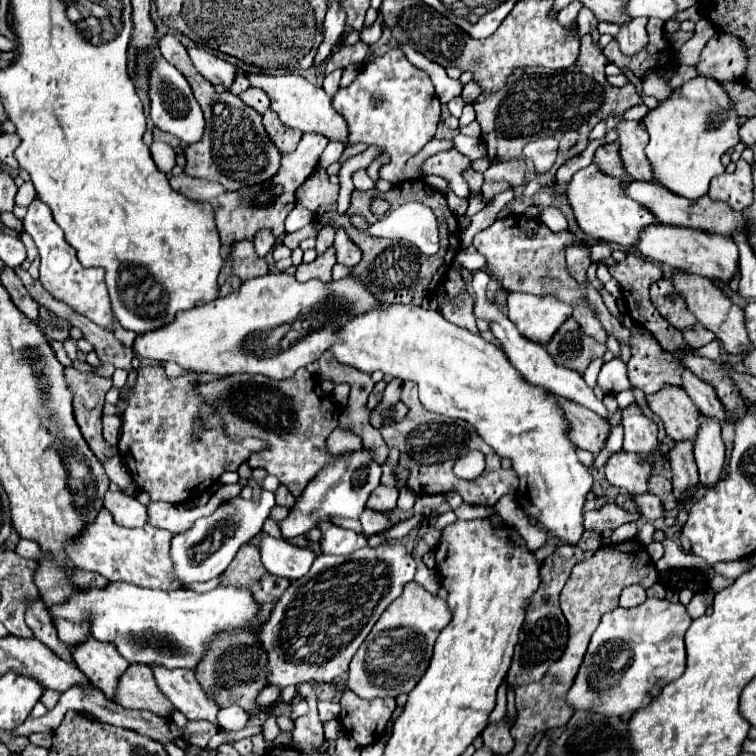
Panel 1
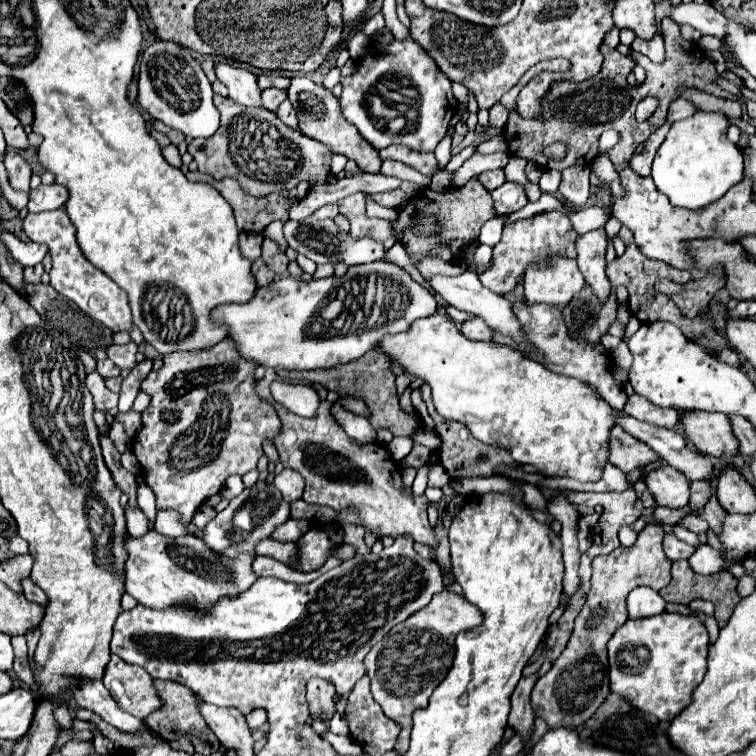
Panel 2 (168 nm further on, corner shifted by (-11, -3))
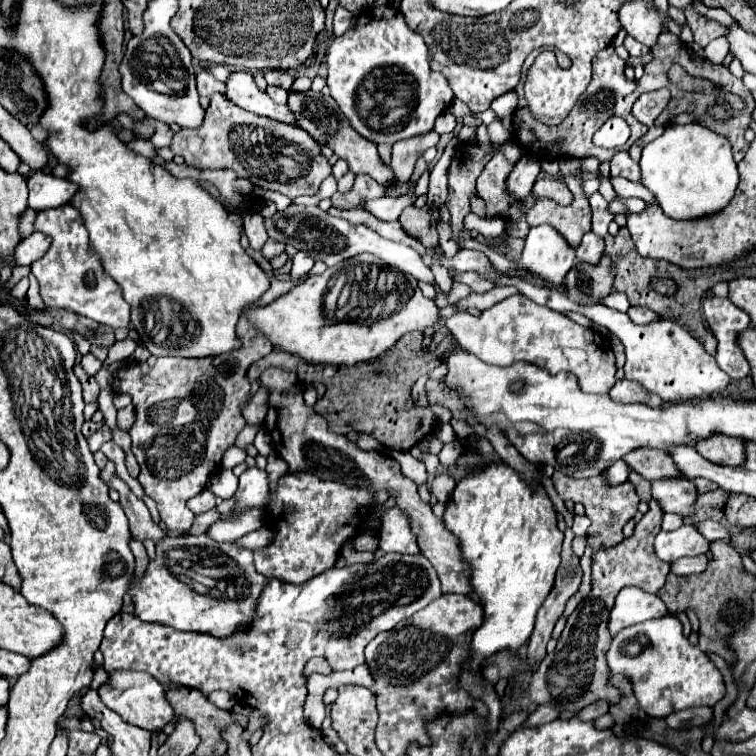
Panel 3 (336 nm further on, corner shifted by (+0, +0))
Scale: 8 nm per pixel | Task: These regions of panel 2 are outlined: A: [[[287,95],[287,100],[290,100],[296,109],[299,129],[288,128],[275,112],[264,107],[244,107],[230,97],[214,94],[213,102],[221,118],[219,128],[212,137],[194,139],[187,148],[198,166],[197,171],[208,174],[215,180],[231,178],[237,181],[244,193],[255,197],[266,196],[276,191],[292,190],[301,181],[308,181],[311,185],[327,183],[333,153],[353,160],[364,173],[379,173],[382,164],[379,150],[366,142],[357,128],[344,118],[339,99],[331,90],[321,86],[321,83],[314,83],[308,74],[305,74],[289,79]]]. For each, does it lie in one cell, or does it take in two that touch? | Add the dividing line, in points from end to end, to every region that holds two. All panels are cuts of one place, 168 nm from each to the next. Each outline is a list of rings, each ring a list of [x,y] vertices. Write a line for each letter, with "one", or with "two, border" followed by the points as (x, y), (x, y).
A: two, border (298, 130), (323, 143), (333, 152)

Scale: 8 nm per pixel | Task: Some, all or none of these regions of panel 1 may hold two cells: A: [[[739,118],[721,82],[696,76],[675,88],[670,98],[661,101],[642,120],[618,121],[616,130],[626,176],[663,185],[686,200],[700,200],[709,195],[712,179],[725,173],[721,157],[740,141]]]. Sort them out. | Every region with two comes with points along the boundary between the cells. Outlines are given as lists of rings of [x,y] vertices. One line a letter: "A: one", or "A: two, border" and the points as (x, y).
A: two, border (642, 119), (648, 135), (644, 152), (650, 165), (653, 181)

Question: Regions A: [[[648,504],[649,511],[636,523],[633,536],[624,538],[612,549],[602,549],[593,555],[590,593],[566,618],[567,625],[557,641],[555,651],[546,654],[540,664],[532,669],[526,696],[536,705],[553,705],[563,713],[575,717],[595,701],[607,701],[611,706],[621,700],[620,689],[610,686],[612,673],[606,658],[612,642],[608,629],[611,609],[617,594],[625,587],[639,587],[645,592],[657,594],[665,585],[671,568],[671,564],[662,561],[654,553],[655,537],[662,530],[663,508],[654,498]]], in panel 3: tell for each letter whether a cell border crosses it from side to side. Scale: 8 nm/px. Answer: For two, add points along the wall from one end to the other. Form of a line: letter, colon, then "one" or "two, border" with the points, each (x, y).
A: one

